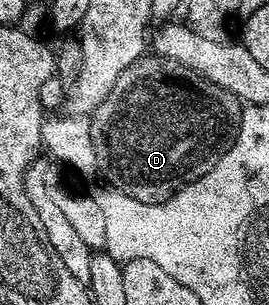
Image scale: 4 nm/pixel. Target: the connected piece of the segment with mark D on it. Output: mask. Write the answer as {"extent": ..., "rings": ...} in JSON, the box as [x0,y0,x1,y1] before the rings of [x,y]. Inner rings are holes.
{"extent":[91,55,243,205],"rings":[[[156,55],[140,57],[138,61],[131,63],[131,67],[127,67],[127,71],[123,71],[123,75],[119,75],[119,79],[115,79],[115,87],[111,87],[111,95],[107,95],[107,99],[103,99],[103,103],[99,103],[99,107],[91,114],[92,138],[100,172],[102,174],[105,172],[126,193],[124,196],[128,200],[138,201],[144,205],[158,205],[161,201],[172,197],[184,185],[188,185],[191,181],[198,181],[203,175],[207,175],[207,171],[211,171],[211,167],[219,163],[219,159],[232,147],[234,139],[237,138],[237,129],[241,125],[242,108],[243,102],[235,95],[231,95],[231,91],[223,91],[223,87],[203,79],[203,75],[187,67]]]}

